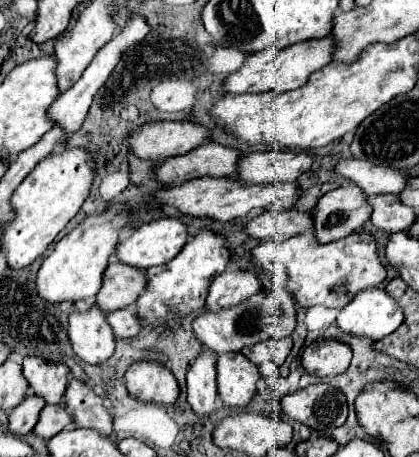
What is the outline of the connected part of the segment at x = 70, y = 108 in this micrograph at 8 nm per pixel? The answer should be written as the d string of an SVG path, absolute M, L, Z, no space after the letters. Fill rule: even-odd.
M133 17L133 19L129 19L129 23L127 23L127 27L123 29L123 31L119 31L97 55L95 55L95 59L89 63L89 67L83 71L83 75L81 75L81 79L69 89L69 91L65 91L65 93L61 93L59 97L57 97L57 101L49 107L49 111L47 111L47 115L49 115L49 119L53 121L53 125L57 125L57 123L61 123L61 127L65 127L65 131L69 131L69 135L73 135L73 133L77 133L79 129L81 129L81 125L83 125L83 121L85 121L85 117L87 117L87 111L89 111L89 105L91 105L91 101L93 101L93 95L99 91L99 87L107 81L107 77L109 77L109 73L115 69L115 65L119 63L119 59L121 59L121 53L127 49L127 47L131 47L131 45L135 45L135 43L139 43L147 33L151 31L151 27L145 23L145 19L143 17Z

